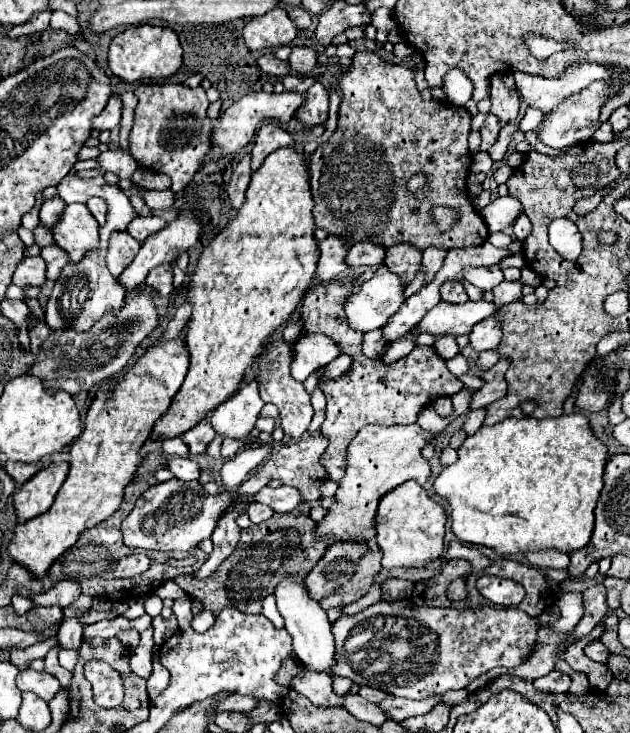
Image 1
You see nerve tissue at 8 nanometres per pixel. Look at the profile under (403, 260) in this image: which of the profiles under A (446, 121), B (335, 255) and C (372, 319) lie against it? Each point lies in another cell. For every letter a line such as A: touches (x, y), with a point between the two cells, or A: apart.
A: touches (406, 243)
B: apart
C: touches (394, 273)

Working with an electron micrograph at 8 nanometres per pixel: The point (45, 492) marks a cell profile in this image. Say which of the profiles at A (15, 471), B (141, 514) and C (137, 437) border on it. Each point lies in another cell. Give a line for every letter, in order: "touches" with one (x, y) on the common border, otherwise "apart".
A: touches (32, 476)
B: apart
C: touches (53, 499)

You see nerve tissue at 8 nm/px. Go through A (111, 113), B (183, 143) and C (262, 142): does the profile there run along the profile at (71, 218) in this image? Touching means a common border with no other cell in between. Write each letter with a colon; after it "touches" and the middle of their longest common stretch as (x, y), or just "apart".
A: apart
B: apart
C: apart

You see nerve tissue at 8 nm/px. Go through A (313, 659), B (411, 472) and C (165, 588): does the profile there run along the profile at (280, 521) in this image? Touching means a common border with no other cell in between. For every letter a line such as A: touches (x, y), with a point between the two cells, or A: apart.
A: touches (284, 578)
B: touches (317, 536)
C: touches (180, 587)

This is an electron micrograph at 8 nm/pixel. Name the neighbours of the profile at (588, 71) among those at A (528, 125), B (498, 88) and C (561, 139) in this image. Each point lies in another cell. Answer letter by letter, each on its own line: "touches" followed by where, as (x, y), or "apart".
A: touches (537, 108)
B: touches (515, 87)
C: touches (576, 92)

